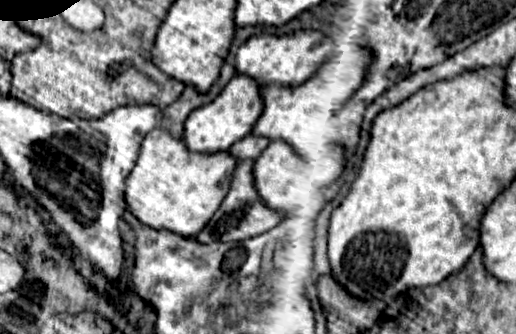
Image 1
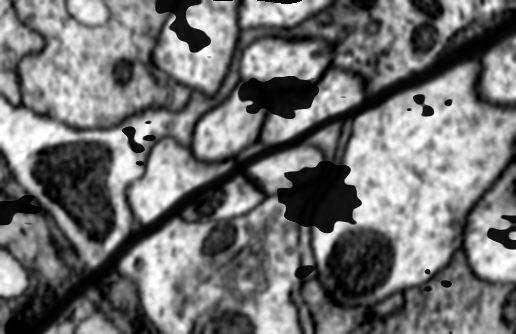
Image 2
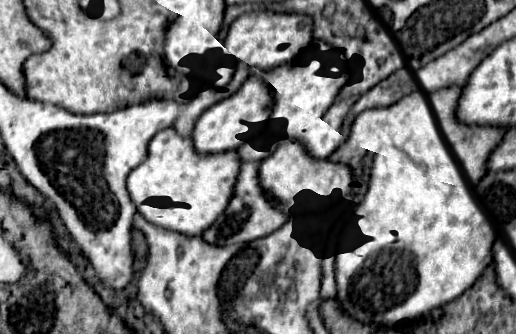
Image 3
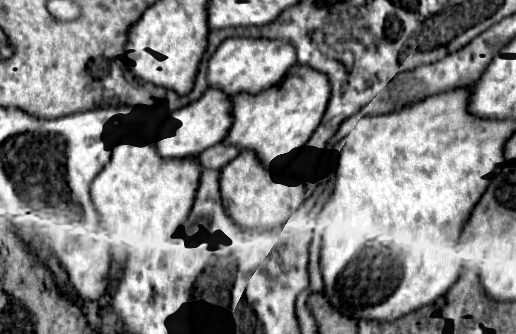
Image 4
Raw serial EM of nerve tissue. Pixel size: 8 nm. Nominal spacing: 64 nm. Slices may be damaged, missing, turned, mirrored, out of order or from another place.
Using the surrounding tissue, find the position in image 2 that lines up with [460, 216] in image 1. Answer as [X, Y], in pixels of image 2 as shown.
[449, 214]

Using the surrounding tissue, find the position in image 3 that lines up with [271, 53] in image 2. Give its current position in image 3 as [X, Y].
[260, 27]

